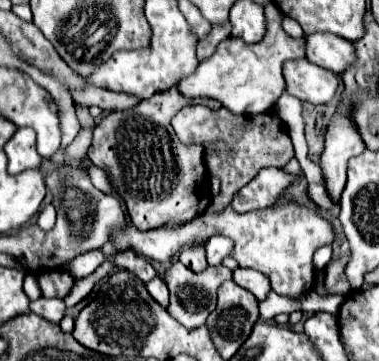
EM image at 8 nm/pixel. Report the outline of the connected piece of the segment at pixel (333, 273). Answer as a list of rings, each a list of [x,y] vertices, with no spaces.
[[[345,255],[341,259],[335,259],[335,261],[331,261],[325,267],[325,273],[327,273],[327,277],[325,277],[325,291],[327,293],[341,293],[341,295],[345,295],[349,291],[349,283],[347,283],[345,273],[343,273],[347,261],[349,261],[349,255]]]

